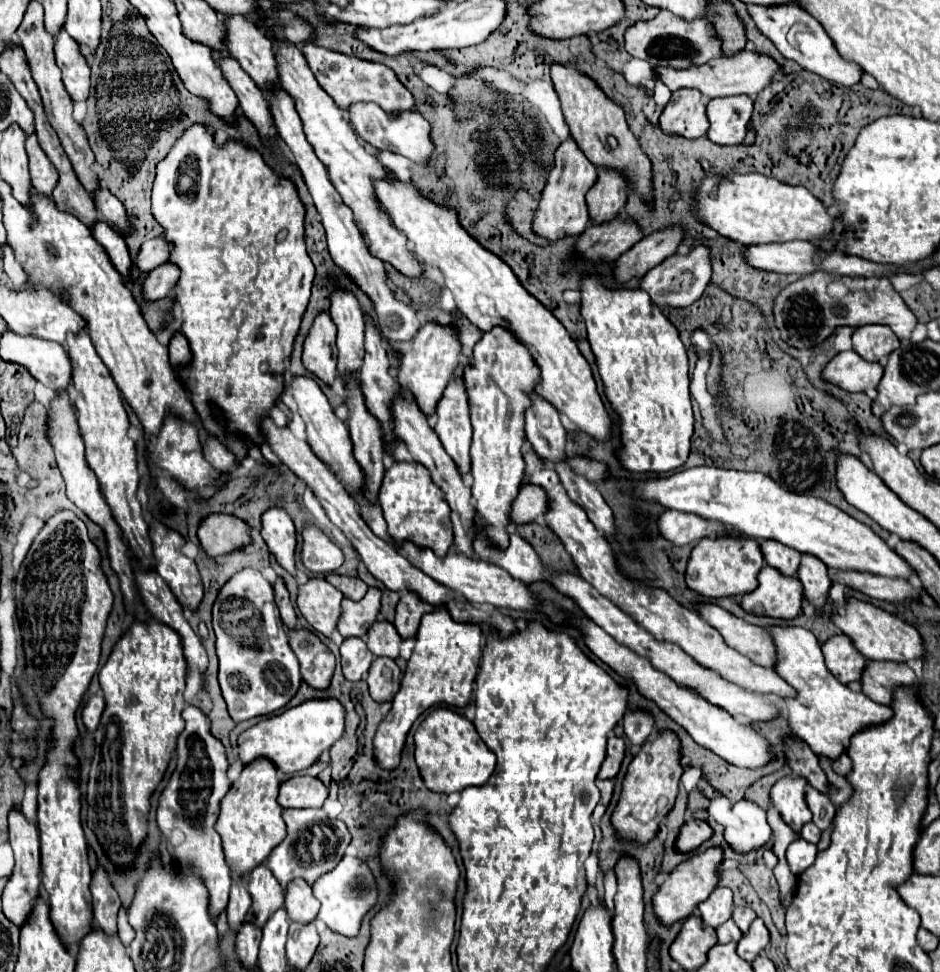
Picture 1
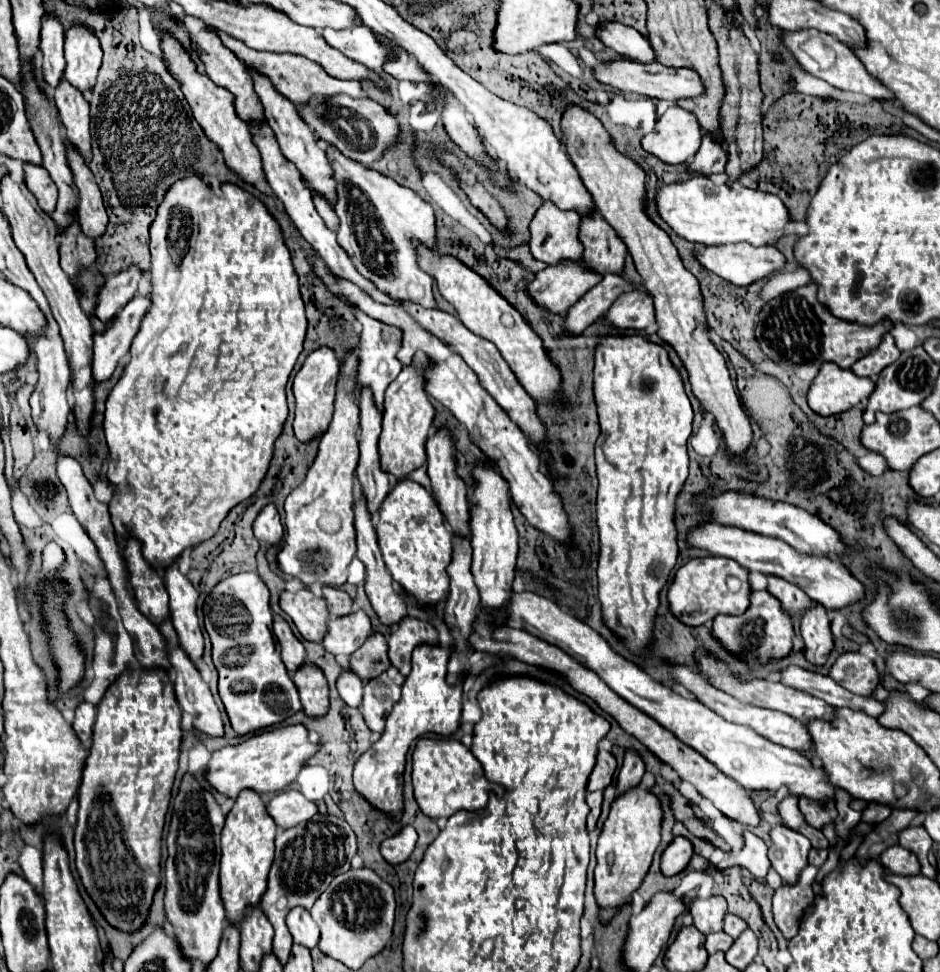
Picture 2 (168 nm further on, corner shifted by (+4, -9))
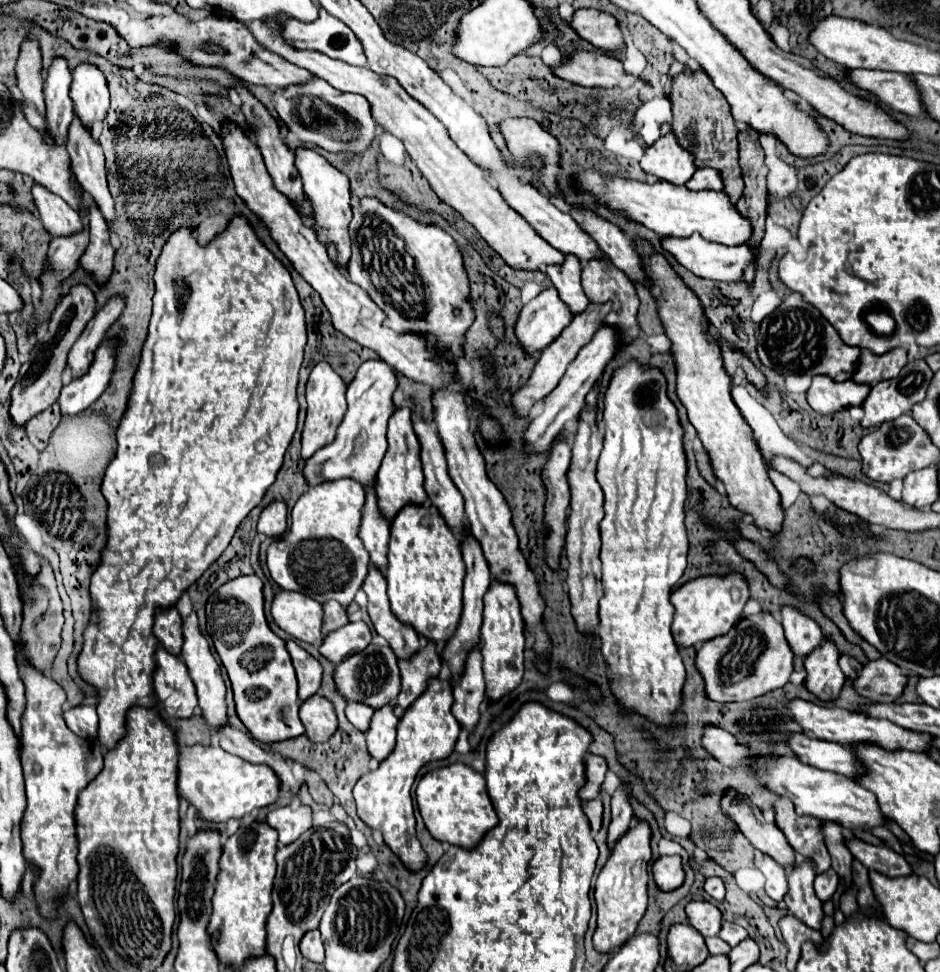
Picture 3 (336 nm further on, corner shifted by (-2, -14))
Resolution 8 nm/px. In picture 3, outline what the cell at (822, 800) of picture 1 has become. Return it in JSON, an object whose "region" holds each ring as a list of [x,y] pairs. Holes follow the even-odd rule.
{"region":[[[778,799],[774,803],[774,811],[776,811],[776,825],[786,835],[794,851],[814,863],[816,875],[828,871],[830,855],[824,845],[824,835],[820,831],[824,821],[808,815],[798,815],[790,799]]]}

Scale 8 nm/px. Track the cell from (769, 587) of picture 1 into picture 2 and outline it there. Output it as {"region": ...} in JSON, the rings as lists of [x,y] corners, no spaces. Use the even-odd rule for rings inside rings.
{"region":[[[768,590],[752,592],[750,596],[750,606],[744,614],[740,616],[730,616],[730,614],[720,614],[714,618],[712,624],[714,636],[734,654],[742,656],[748,662],[764,662],[768,658],[782,658],[792,650],[792,636],[794,636],[794,626],[790,614],[782,608],[780,600],[774,598]]]}

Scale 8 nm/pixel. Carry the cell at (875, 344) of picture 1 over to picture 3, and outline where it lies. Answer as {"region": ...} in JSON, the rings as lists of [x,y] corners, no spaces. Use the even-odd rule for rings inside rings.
{"region":[[[892,349],[886,355],[870,355],[870,351],[860,351],[858,367],[852,381],[876,385],[878,381],[896,377],[906,365],[906,349]]]}

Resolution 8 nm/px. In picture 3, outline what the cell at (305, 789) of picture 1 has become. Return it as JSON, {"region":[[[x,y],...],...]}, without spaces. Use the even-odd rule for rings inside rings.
{"region":[[[300,803],[278,807],[268,813],[266,823],[272,829],[276,829],[278,841],[282,845],[290,845],[304,831],[308,831],[312,827],[312,811],[310,811],[310,807],[300,805]]]}

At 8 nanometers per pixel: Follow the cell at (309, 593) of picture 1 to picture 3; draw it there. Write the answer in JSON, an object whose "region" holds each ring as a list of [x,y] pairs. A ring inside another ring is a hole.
{"region":[[[276,591],[270,607],[274,623],[298,641],[322,641],[322,605],[296,591]]]}

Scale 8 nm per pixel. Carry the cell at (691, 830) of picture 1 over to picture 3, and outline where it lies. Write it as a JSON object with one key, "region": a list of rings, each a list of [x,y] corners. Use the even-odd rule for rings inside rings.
{"region":[[[678,855],[672,857],[658,857],[652,865],[652,875],[654,883],[662,891],[674,891],[682,885],[684,881],[684,869],[682,869],[682,859]]]}

